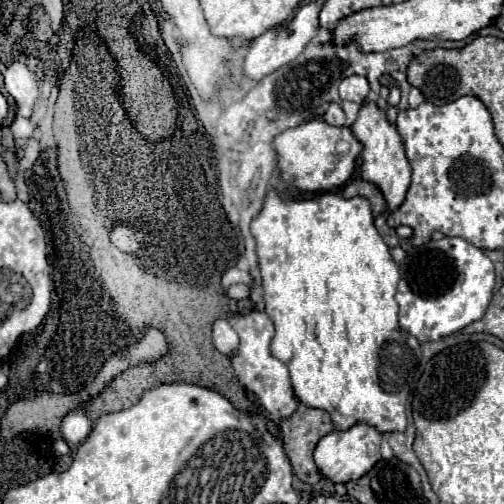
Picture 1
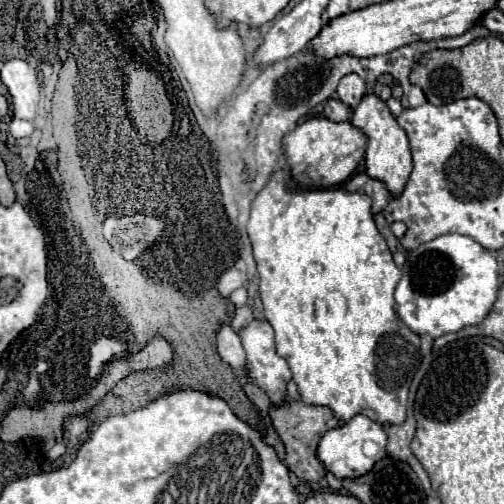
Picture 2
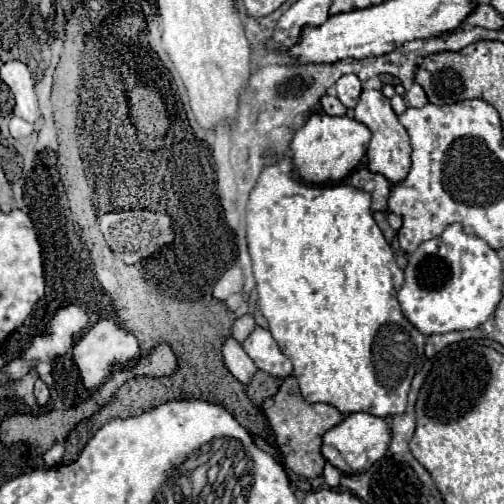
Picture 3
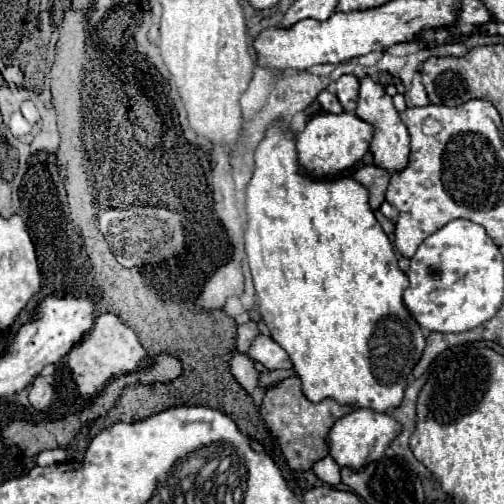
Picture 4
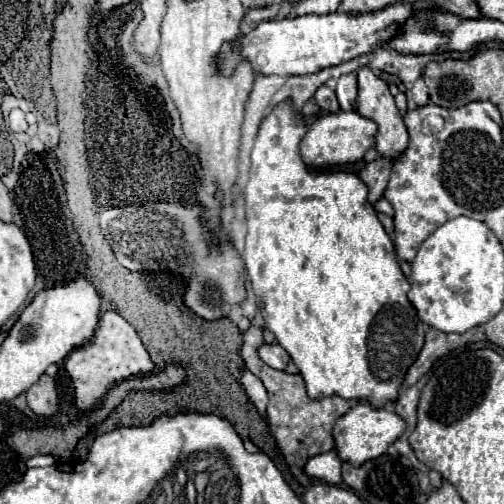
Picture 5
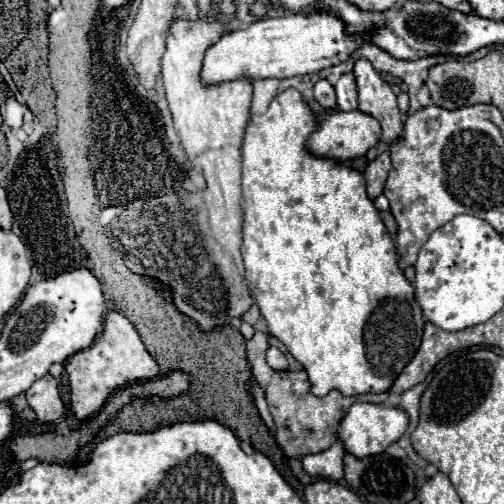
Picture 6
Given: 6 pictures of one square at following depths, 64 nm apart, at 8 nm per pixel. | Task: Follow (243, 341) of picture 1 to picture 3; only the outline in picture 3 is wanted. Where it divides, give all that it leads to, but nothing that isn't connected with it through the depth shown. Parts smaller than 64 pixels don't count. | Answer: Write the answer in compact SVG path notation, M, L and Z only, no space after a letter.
M256 328L244 342L244 350L254 360L254 364L260 366L260 370L274 376L282 376L282 378L292 374L292 362L278 348L270 330Z

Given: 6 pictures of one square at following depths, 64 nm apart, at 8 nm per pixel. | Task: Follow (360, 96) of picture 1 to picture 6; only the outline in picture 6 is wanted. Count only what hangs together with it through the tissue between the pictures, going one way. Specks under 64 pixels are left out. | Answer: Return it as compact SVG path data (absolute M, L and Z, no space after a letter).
M352 72L342 74L334 88L336 88L336 98L338 98L338 108L340 110L356 110L358 108L356 80L354 80Z

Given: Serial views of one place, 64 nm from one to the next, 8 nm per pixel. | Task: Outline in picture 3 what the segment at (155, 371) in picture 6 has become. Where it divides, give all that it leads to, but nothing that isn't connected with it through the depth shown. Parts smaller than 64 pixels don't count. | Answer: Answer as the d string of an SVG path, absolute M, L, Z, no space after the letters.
M112 318L98 320L80 338L80 342L72 350L74 364L78 366L78 372L80 372L80 378L82 378L82 384L86 390L96 390L112 374L112 370L126 368L128 364L134 364L136 356L140 356L140 346L138 346L136 336L128 330L122 330Z

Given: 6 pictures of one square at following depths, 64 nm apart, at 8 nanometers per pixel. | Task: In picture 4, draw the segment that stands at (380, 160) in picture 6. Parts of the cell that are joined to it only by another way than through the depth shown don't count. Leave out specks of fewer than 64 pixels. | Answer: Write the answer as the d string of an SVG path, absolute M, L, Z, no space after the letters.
M368 164L368 166L362 166L354 178L364 184L370 192L370 206L374 210L380 208L380 204L384 202L384 194L386 194L386 188L388 188L388 182L390 182L390 172L386 168L380 168L376 164Z

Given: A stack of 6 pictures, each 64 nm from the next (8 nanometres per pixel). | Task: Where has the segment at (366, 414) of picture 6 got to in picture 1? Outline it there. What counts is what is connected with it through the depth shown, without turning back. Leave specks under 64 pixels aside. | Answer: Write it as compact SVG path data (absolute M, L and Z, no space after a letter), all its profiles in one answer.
M356 422L348 430L332 430L328 436L324 436L314 450L314 460L322 476L326 476L332 482L346 484L350 480L358 480L360 476L364 476L382 458L380 444L382 444L382 432L378 432L374 426L366 422Z

